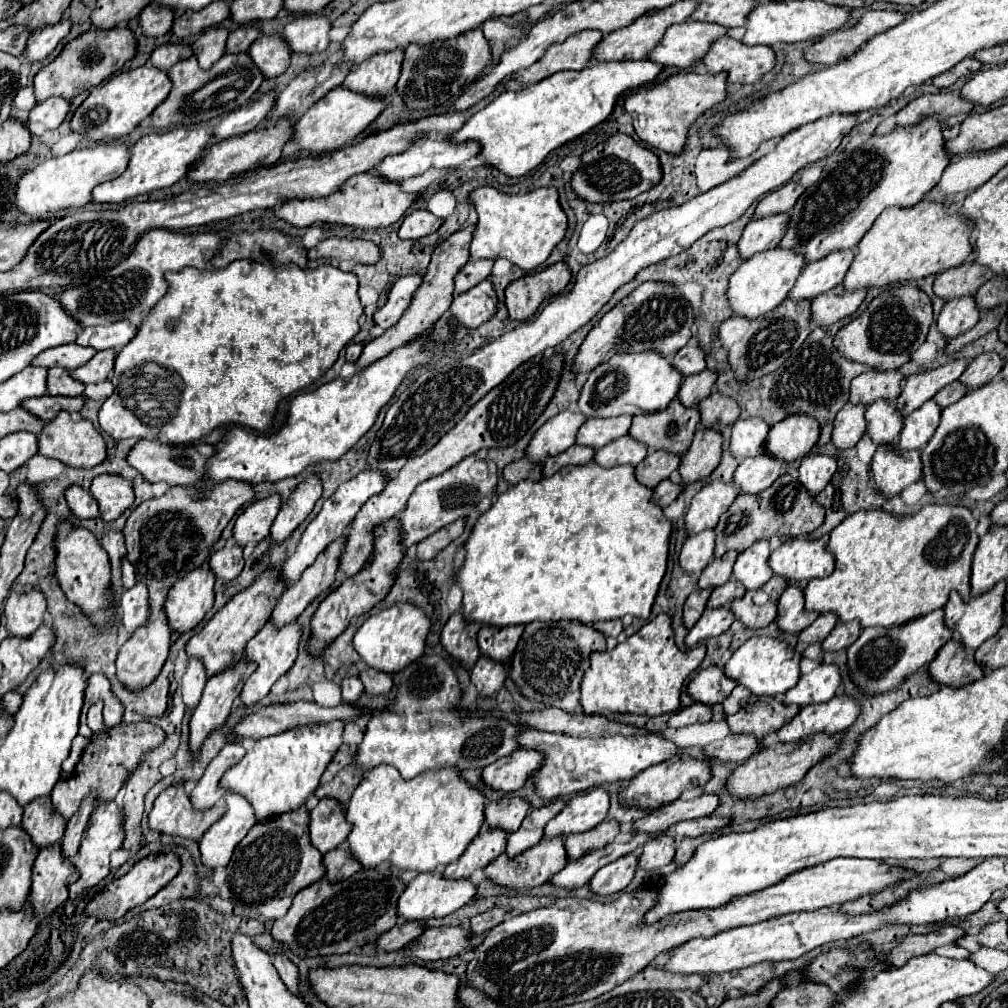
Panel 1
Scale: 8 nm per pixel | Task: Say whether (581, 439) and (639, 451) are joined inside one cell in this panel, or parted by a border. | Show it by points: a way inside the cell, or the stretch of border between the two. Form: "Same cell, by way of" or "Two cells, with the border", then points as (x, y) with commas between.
Two cells, with the border (595, 451), (627, 435)

